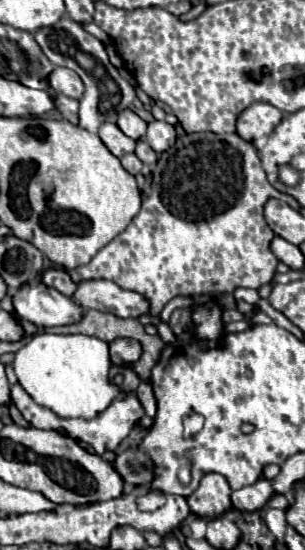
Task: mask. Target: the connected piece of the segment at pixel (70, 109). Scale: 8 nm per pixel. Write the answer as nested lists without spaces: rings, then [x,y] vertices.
[[[59,95],[57,101],[55,101],[55,107],[57,107],[57,111],[59,111],[67,121],[71,121],[73,125],[79,123],[79,115],[77,115],[77,111],[79,111],[79,101],[77,101],[77,99]]]

